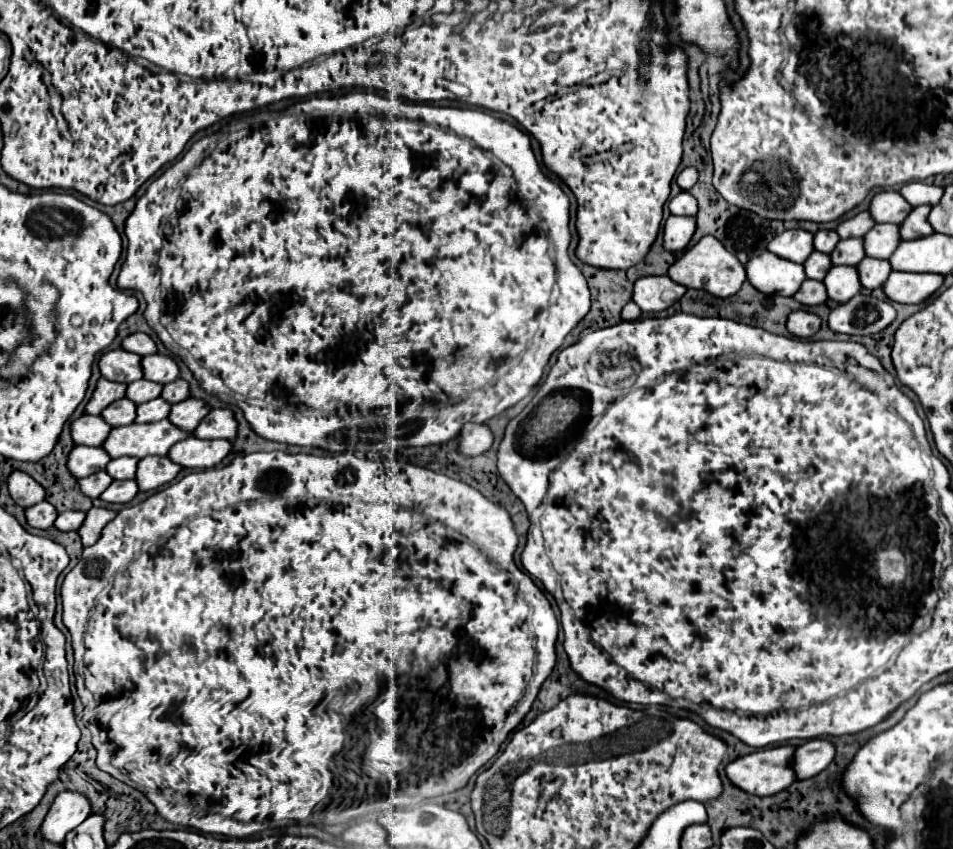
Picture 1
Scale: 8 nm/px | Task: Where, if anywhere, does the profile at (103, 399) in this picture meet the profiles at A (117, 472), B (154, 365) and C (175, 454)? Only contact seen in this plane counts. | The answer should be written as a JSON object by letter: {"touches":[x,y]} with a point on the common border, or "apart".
{"A":"apart","B":"apart","C":"apart"}

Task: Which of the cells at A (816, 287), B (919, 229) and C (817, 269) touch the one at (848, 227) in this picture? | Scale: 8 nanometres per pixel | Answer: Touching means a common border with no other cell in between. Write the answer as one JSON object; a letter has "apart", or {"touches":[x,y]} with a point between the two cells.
{"A":"apart","B":"apart","C":"apart"}

